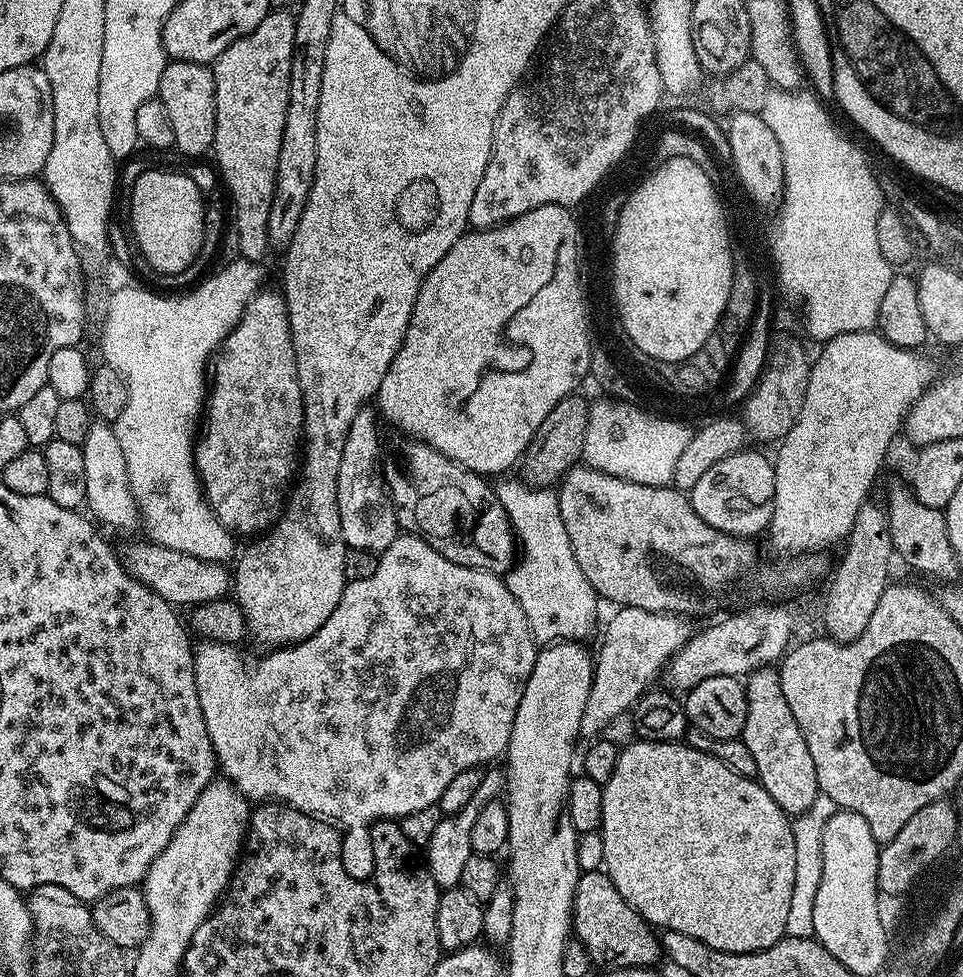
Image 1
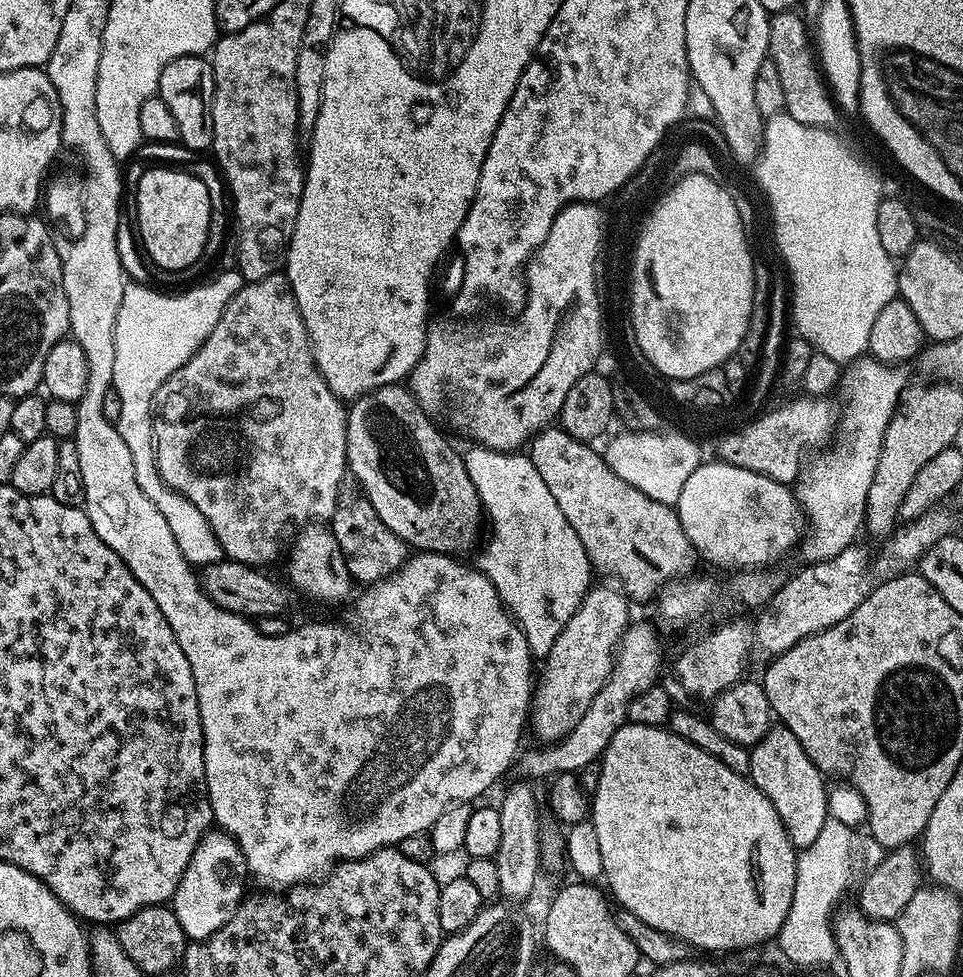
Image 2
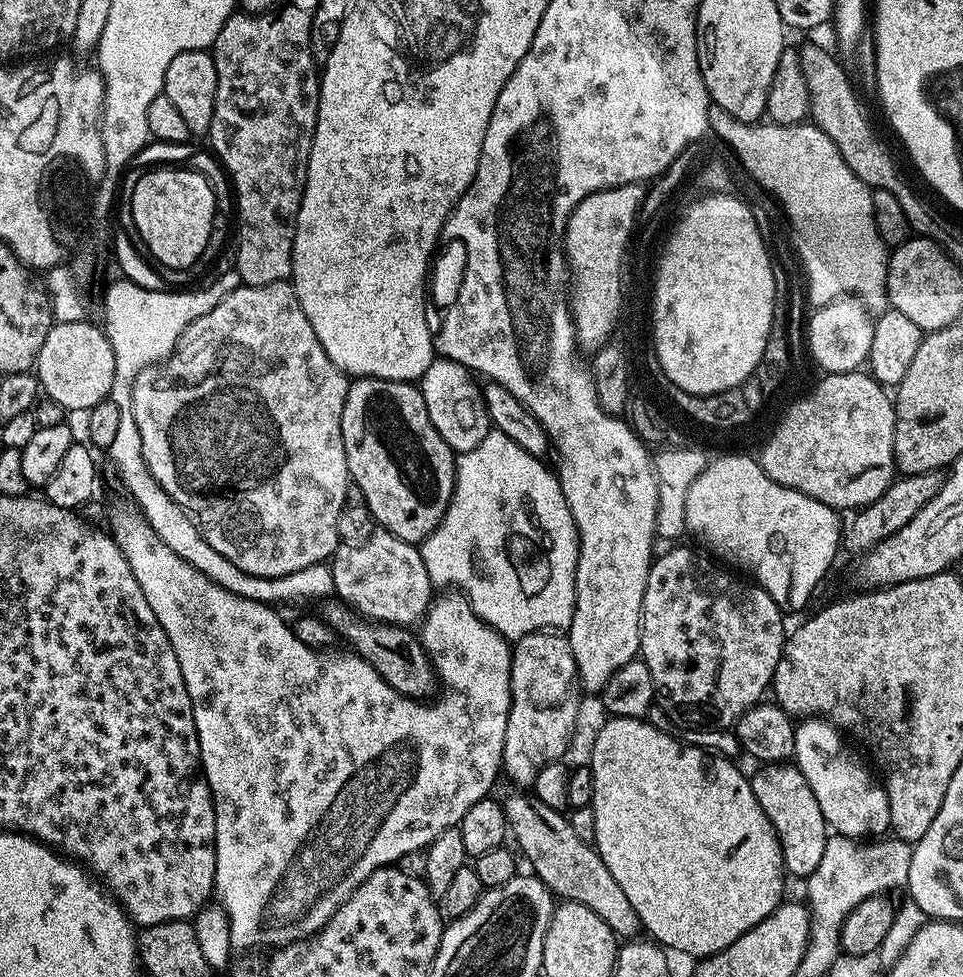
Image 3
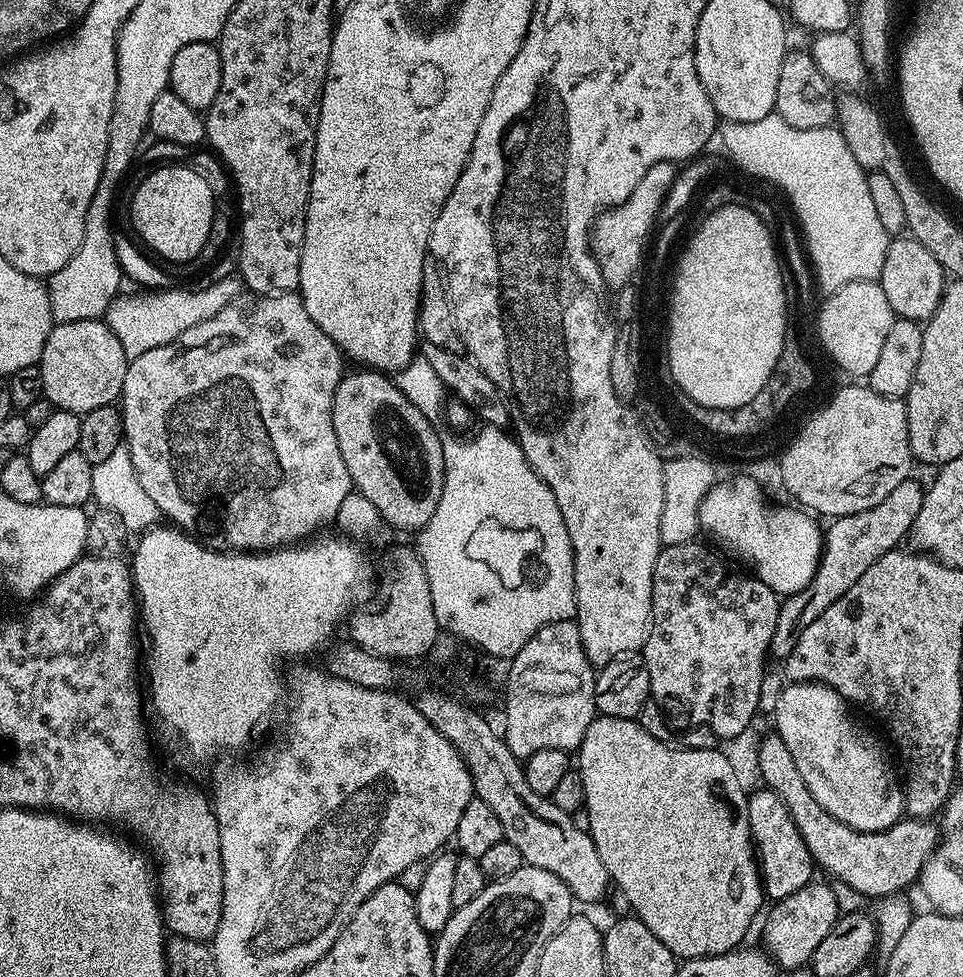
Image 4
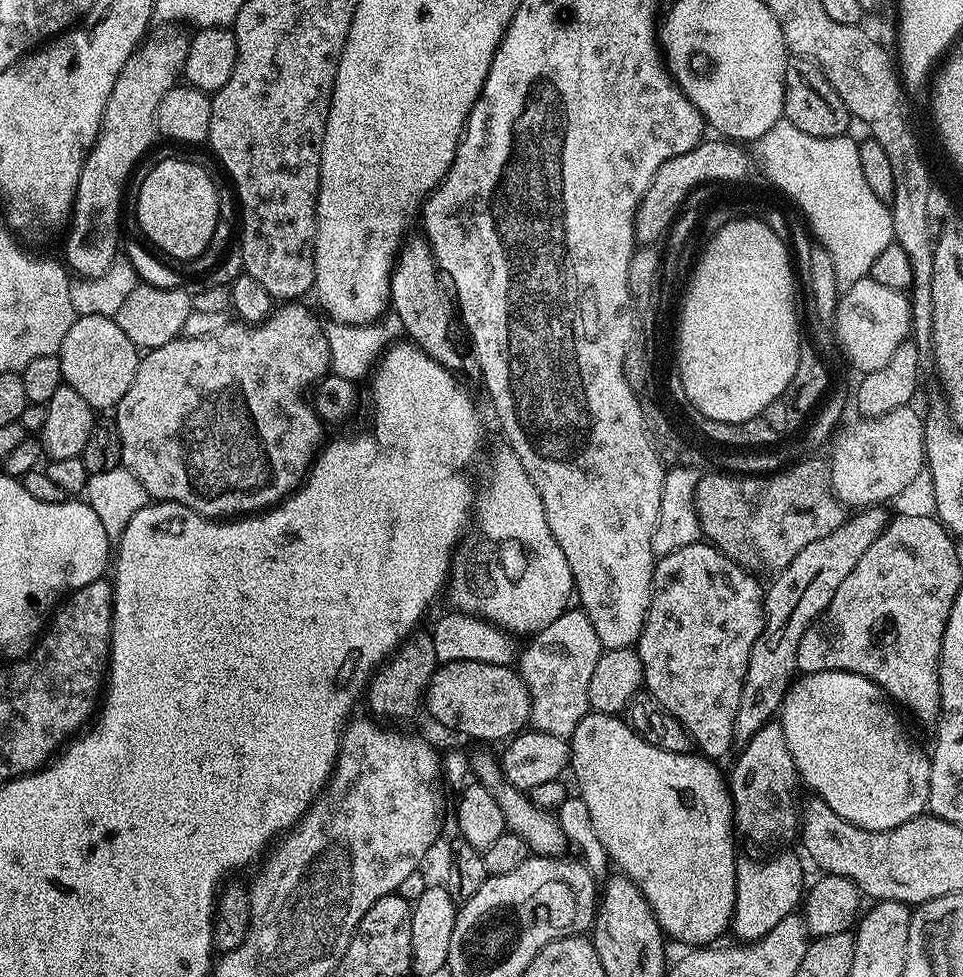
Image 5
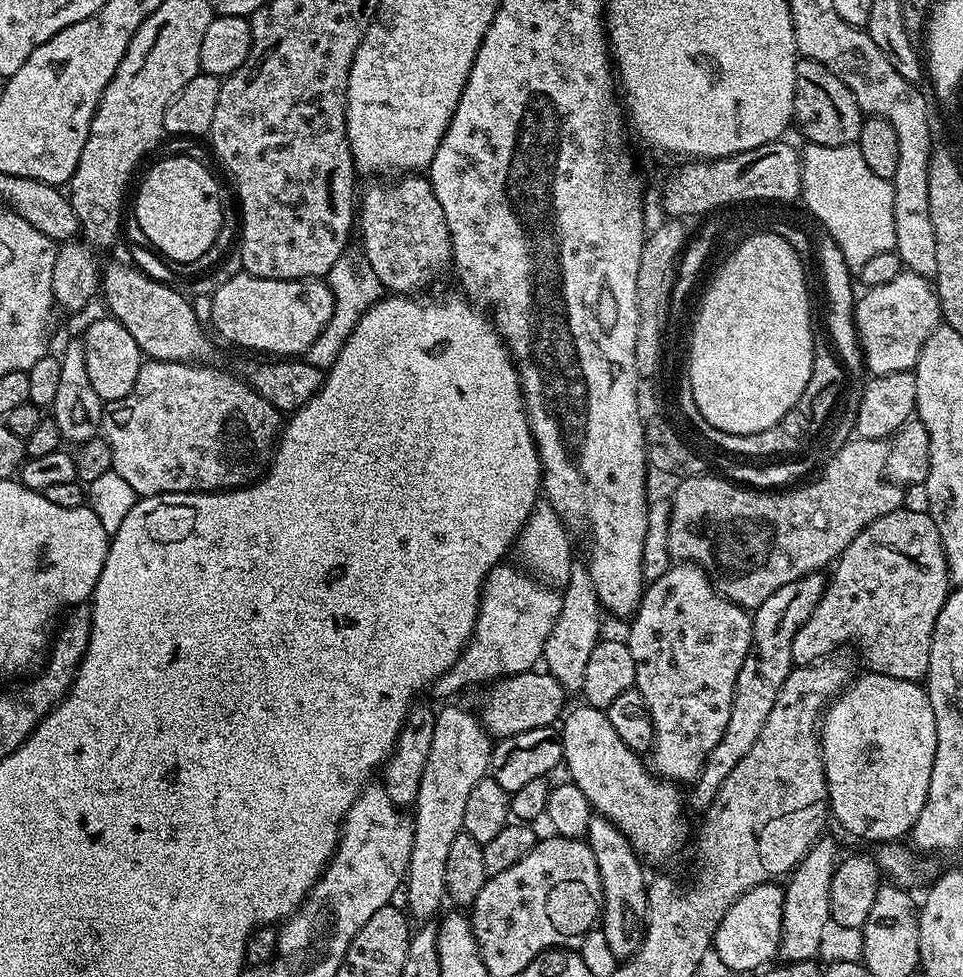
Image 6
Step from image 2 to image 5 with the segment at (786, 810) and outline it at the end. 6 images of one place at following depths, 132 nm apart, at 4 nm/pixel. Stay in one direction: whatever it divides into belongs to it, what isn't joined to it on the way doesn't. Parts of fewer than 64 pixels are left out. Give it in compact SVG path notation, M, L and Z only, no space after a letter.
M780 852L777 856L768 856L765 860L741 859L736 865L736 901L730 925L731 935L736 935L740 942L761 940L782 918L793 915L801 907L806 895L806 883L804 884L804 868L800 860L792 852Z

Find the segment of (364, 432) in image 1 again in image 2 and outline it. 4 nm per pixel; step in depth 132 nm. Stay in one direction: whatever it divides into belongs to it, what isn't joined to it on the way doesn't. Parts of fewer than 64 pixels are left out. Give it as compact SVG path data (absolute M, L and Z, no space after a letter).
M363 498L352 500L349 504L341 503L332 516L330 527L344 555L348 573L357 585L371 586L394 575L410 555L404 540L385 526L382 518L374 514L374 506Z

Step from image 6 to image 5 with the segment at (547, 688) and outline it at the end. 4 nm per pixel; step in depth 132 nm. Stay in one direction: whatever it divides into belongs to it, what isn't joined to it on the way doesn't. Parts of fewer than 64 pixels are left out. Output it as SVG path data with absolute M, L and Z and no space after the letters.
M450 661L441 663L431 676L423 699L428 712L440 725L464 736L486 742L511 739L522 732L529 723L529 690L519 671L511 665L496 665L478 661Z

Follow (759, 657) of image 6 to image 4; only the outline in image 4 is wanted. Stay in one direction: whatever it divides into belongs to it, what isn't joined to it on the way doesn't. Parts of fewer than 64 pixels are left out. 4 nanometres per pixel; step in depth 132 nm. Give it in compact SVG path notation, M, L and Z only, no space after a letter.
M909 478L898 482L878 506L870 506L870 510L862 510L858 514L846 514L835 517L832 524L824 532L824 553L820 556L820 565L814 574L814 578L801 592L795 592L792 596L783 597L778 614L778 622L774 626L774 638L770 649L773 657L777 656L780 662L788 659L802 630L826 610L826 606L834 606L878 558L882 558L890 551L899 549L900 544L911 533L914 522L918 518L918 510L922 510L925 485L919 484L915 478Z

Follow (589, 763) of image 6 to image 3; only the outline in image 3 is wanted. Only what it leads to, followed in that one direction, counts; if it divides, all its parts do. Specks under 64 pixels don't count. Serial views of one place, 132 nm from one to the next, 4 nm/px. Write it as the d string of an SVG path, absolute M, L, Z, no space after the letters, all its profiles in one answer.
M612 716L596 732L596 741L592 744L592 761L590 767L594 774L594 798L591 807L594 810L594 830L596 831L595 849L606 862L606 870L614 874L614 882L622 886L630 906L634 906L640 919L643 931L649 932L651 939L665 949L673 948L676 952L685 952L688 956L703 958L713 956L730 942L738 942L746 930L758 926L762 918L766 918L785 899L784 859L780 850L780 843L776 837L774 826L770 818L758 806L758 798L754 798L752 781L747 775L736 769L737 765L724 756L717 756L715 752L708 752L704 748L685 746L677 737L658 730L647 719L634 716Z

